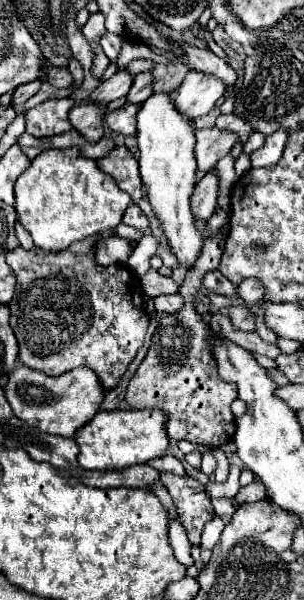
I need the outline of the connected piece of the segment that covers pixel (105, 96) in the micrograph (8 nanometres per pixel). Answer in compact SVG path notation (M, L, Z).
M127 69L117 71L111 79L103 81L103 83L93 91L91 99L97 101L97 103L111 103L113 99L127 95L129 89L131 89L131 85L133 85L133 75L131 75Z

